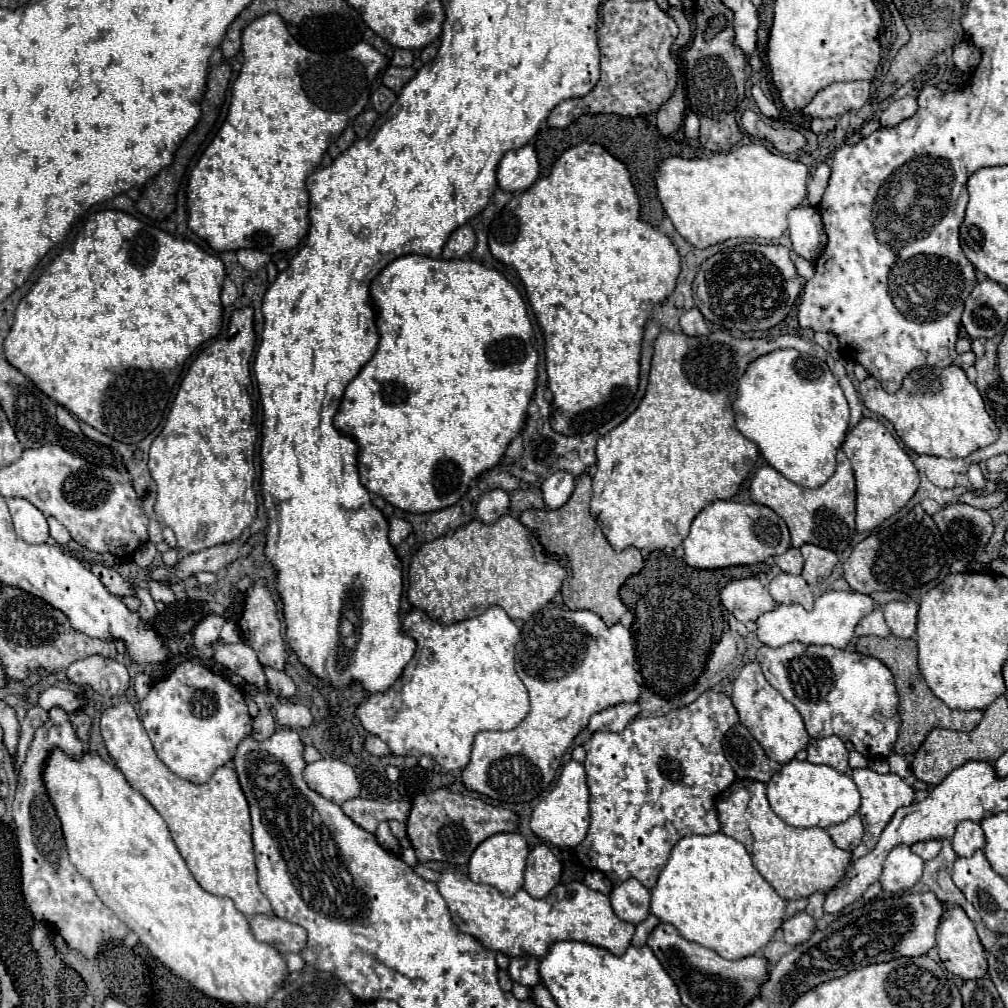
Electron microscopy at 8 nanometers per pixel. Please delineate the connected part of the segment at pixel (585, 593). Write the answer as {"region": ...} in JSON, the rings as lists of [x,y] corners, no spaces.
{"region":[[[579,475],[575,483],[575,491],[563,507],[553,511],[529,509],[519,517],[519,521],[523,527],[535,533],[537,541],[543,545],[543,553],[555,555],[557,561],[569,571],[563,581],[569,583],[569,591],[567,593],[563,591],[563,603],[573,611],[575,609],[593,611],[607,625],[615,625],[619,623],[621,615],[627,613],[627,607],[619,597],[619,587],[633,573],[641,571],[643,557],[635,547],[627,547],[621,553],[611,549],[605,535],[589,515],[589,501],[591,501],[591,477]]]}

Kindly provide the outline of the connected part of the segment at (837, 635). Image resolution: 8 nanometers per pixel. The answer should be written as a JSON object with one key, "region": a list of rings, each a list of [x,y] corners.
{"region":[[[827,591],[823,593],[811,611],[805,611],[801,605],[779,605],[777,609],[763,613],[757,623],[757,637],[763,645],[781,647],[791,641],[805,645],[831,645],[835,649],[845,649],[853,635],[857,623],[873,611],[873,599],[855,591]]]}

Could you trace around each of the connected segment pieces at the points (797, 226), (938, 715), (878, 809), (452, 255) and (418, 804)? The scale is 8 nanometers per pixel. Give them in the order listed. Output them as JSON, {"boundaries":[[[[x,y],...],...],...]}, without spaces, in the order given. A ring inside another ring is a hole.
{"boundaries":[[[[801,205],[789,211],[789,233],[793,251],[809,261],[815,261],[827,243],[821,215],[815,207],[809,205]]],[[[889,635],[885,639],[881,639],[881,637],[857,637],[855,647],[857,647],[859,653],[883,661],[883,665],[887,665],[891,669],[893,677],[895,677],[897,695],[899,695],[897,713],[901,717],[899,737],[895,741],[895,753],[899,753],[903,757],[913,755],[921,747],[923,739],[927,737],[927,733],[931,729],[943,727],[943,729],[953,729],[953,731],[971,731],[979,723],[983,711],[955,711],[955,709],[949,709],[943,701],[939,701],[931,693],[931,689],[927,687],[923,675],[919,673],[917,645],[915,645],[913,639],[899,639],[895,635]]],[[[853,769],[851,771],[851,777],[861,793],[861,807],[859,807],[859,817],[863,821],[863,827],[865,827],[865,835],[863,835],[863,841],[859,843],[857,849],[851,851],[851,861],[867,855],[869,851],[873,851],[873,847],[877,845],[877,839],[881,835],[881,831],[885,829],[885,825],[891,821],[893,813],[899,809],[899,807],[907,807],[913,803],[915,799],[915,789],[909,787],[899,775],[895,773],[887,773],[887,775],[879,775],[871,769]]],[[[461,225],[459,229],[455,229],[455,233],[451,233],[449,241],[443,247],[441,257],[443,259],[461,259],[465,255],[469,255],[475,247],[475,233],[471,229],[471,225]]],[[[437,789],[429,795],[419,795],[413,801],[407,821],[407,835],[421,863],[447,861],[453,865],[465,865],[481,841],[485,841],[495,833],[515,831],[515,829],[517,829],[515,813],[503,807],[493,807],[475,797],[451,793],[447,789]]]]}

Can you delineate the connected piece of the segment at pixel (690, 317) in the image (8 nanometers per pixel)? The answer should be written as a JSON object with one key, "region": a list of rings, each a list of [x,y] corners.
{"region":[[[697,307],[685,311],[681,315],[679,325],[681,325],[681,331],[691,335],[691,337],[699,337],[699,335],[707,335],[709,333],[709,325],[707,325],[705,317],[701,315],[701,311]]]}

